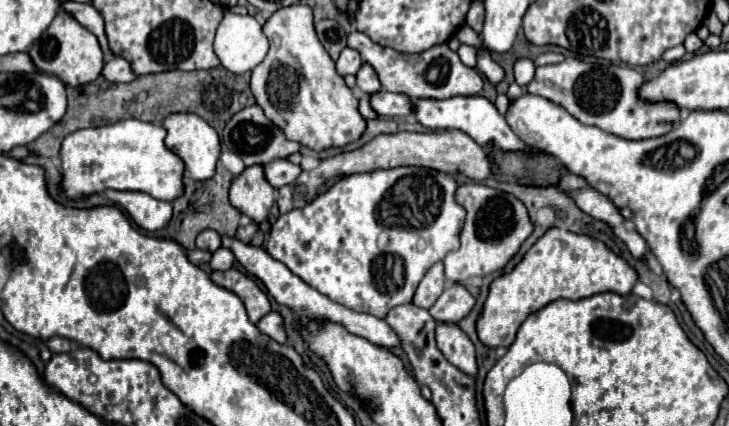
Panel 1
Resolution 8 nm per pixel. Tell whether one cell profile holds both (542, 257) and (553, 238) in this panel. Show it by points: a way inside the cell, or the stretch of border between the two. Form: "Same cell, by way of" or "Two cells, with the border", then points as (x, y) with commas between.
Same cell, by way of (546, 248)

